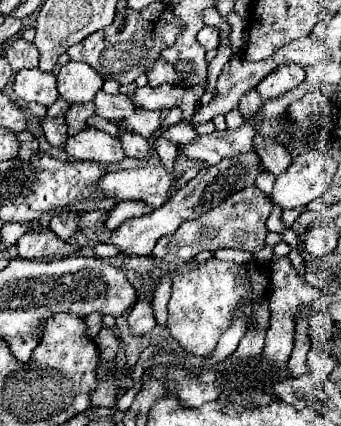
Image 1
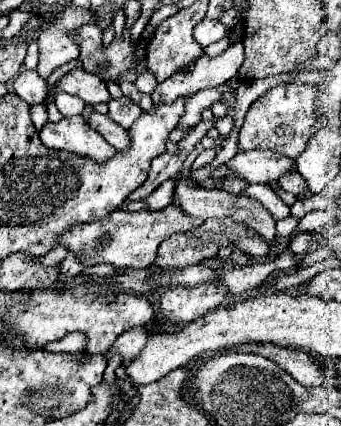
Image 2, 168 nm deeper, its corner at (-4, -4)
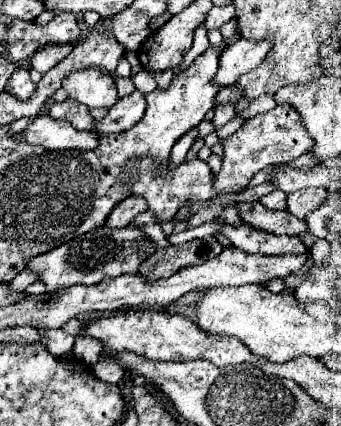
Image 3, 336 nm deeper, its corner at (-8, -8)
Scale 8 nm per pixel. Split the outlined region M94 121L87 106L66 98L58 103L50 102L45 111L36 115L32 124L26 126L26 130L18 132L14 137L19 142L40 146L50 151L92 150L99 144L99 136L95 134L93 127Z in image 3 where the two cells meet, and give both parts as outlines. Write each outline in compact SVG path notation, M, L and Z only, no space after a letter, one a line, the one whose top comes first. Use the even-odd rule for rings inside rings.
M66 98L62 102L50 102L45 111L52 118L65 120L80 131L95 131L93 127L95 120L89 113L89 109L84 104L79 104L76 100Z
M46 111L34 117L26 130L15 134L19 142L33 144L50 151L92 150L99 144L95 131L80 131L65 120L54 119Z

